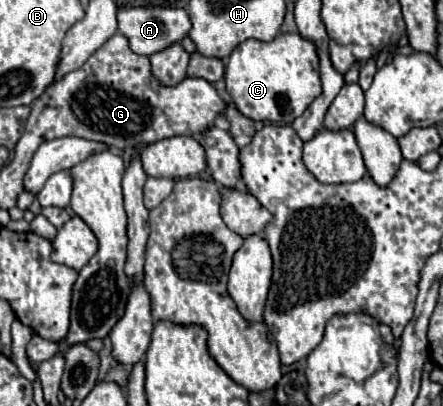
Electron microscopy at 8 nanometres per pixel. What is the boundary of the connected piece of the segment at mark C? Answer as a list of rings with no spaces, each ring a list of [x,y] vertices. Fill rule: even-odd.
[[[281,33],[269,43],[257,39],[243,41],[229,55],[223,79],[239,113],[253,121],[291,125],[321,93],[315,45],[299,33]]]

